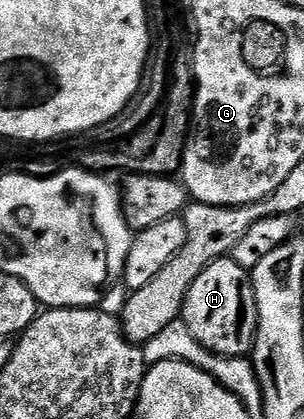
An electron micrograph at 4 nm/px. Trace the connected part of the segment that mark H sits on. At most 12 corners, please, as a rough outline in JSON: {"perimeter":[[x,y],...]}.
{"perimeter":[[233,257],[192,281],[181,322],[215,355],[254,350],[251,272]]}

